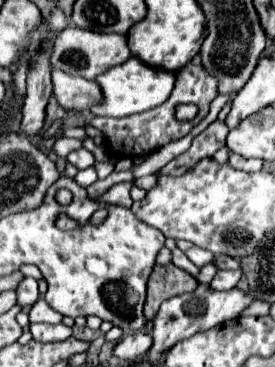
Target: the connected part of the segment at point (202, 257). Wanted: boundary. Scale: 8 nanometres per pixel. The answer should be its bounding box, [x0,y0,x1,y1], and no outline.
[185,246,214,268]

